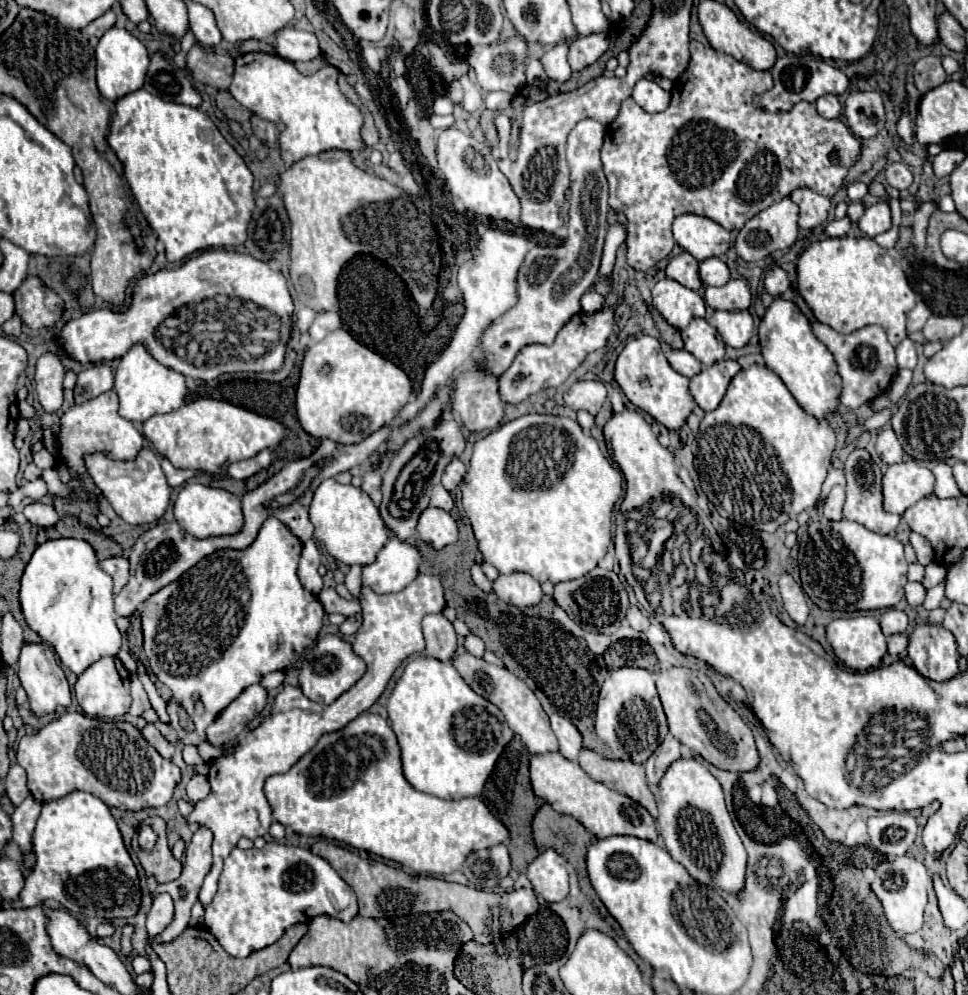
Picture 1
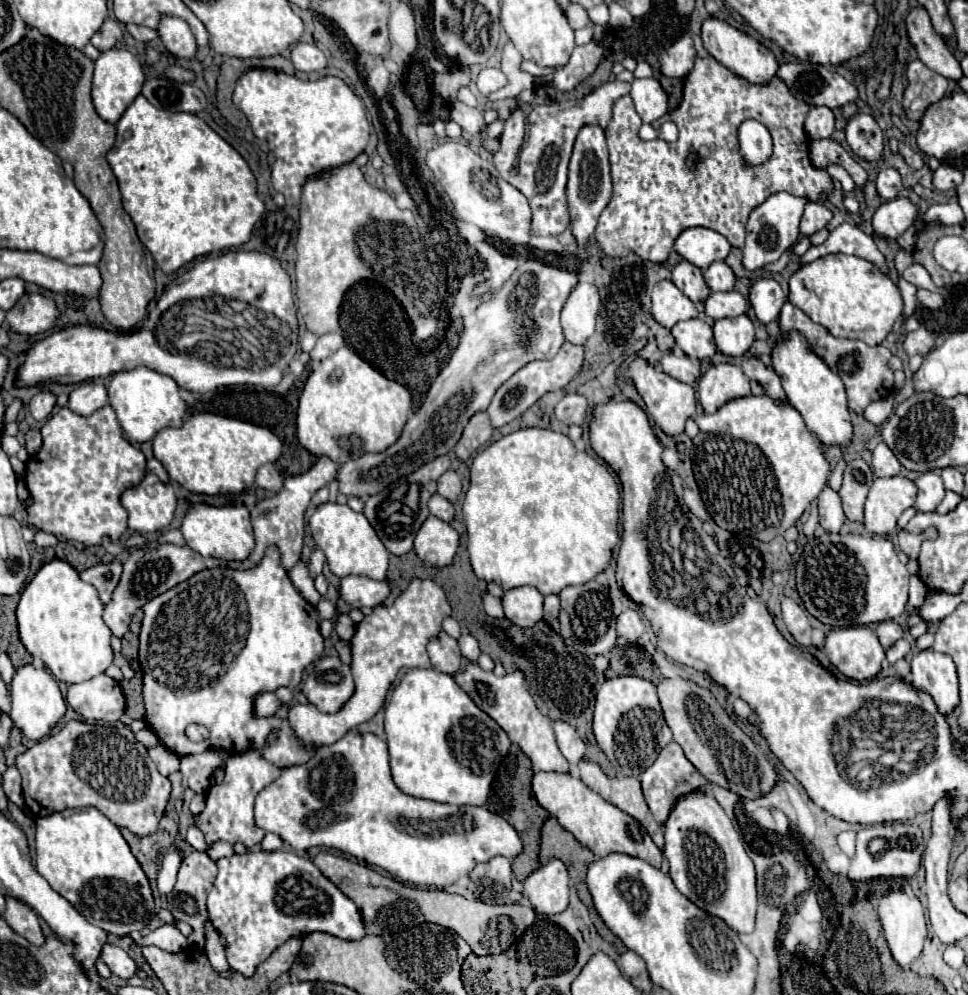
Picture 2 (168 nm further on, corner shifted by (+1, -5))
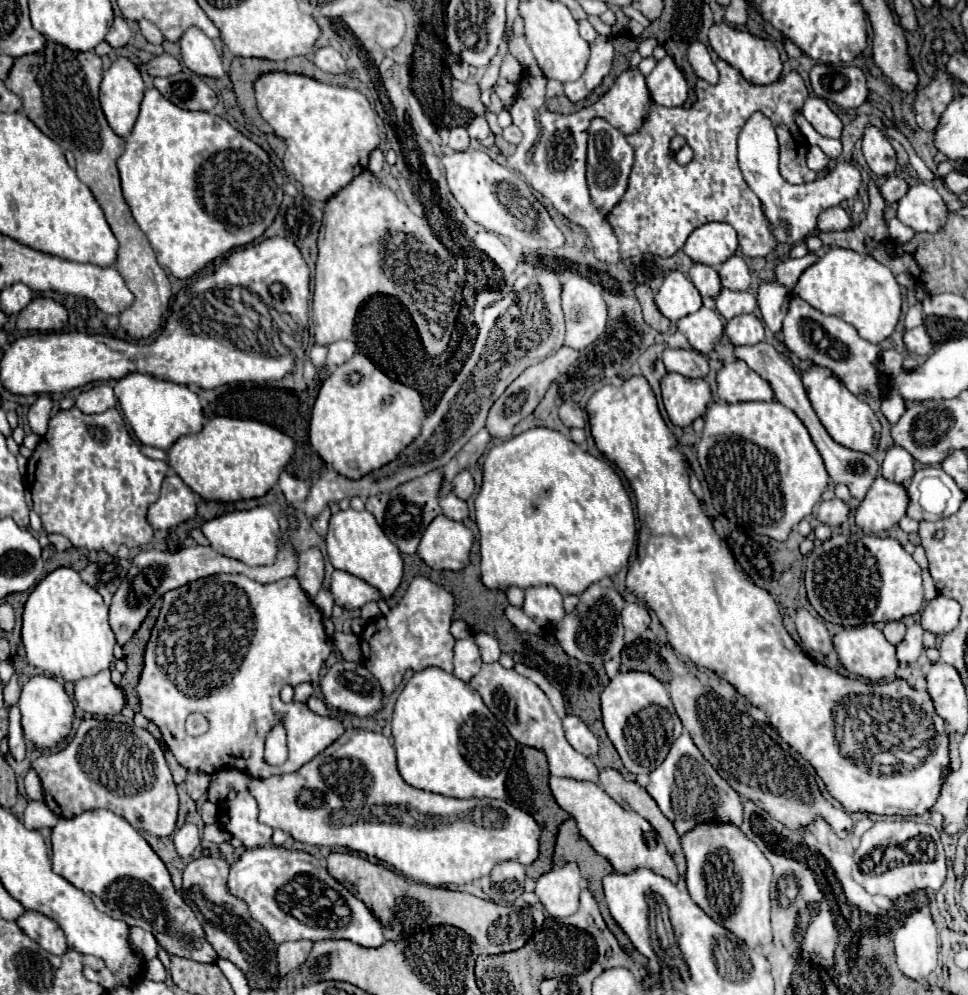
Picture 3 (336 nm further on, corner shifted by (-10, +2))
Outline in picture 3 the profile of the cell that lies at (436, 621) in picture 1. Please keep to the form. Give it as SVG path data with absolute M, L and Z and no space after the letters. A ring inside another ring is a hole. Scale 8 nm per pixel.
M464 638L464 640L456 640L454 644L454 674L464 680L470 682L470 678L480 670L480 652L476 648L476 642L472 638Z

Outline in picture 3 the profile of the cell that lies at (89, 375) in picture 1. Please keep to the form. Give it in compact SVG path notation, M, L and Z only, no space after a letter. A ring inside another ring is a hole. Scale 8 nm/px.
M96 384L76 396L76 408L80 408L84 414L106 412L108 408L114 406L116 406L116 396L112 392L112 386L108 384Z

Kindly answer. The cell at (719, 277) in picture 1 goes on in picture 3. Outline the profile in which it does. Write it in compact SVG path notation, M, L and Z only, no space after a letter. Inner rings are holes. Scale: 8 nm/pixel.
M740 256L728 258L720 266L718 274L720 274L722 286L728 290L748 290L748 286L750 286L750 270Z

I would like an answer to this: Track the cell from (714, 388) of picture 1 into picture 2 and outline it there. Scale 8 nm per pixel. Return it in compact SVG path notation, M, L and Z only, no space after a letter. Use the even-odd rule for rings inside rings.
M711 365L699 379L699 403L705 413L715 413L727 401L747 397L749 379L737 365Z

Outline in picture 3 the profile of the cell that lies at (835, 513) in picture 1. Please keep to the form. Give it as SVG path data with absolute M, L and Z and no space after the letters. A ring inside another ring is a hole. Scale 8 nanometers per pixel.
M840 498L826 500L818 508L818 520L824 522L824 524L828 524L828 526L840 526L840 524L844 524L848 520L848 514L850 514L850 508Z

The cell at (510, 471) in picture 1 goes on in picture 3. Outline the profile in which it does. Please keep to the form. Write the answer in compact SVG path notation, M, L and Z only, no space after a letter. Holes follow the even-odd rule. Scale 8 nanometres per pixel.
M530 428L496 444L484 460L484 480L474 500L480 530L482 582L488 588L552 584L562 596L580 594L588 584L618 574L636 542L636 520L632 502L612 466L582 450L558 430Z

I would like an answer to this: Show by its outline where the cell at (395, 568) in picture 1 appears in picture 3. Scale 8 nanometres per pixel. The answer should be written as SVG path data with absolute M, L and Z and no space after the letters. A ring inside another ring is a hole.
M334 570L330 590L334 594L336 604L342 608L348 608L348 610L362 608L368 602L380 600L380 594L374 586L370 586L362 578L348 574L348 572L342 572L342 570Z

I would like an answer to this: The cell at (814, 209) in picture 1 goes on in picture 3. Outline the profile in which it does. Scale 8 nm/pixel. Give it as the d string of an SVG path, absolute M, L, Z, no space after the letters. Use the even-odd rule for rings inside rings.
M832 206L820 212L818 216L818 230L820 232L832 232L832 230L848 230L850 228L850 216L842 206Z

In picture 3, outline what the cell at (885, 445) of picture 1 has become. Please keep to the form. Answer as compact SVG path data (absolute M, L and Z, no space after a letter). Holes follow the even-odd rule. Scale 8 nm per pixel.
M902 446L888 448L882 462L882 476L892 482L908 482L914 476L914 458Z

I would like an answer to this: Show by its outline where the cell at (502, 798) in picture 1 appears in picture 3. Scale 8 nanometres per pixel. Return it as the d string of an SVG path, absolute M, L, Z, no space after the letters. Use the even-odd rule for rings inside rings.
M518 746L514 764L510 766L508 772L508 780L506 780L506 792L508 792L508 800L518 806L524 808L528 814L534 816L534 820L542 826L542 836L540 836L540 856L526 866L526 874L530 878L536 880L536 876L542 876L544 872L548 872L552 868L552 852L554 852L554 842L556 842L556 832L558 826L568 818L568 814L556 804L550 788L548 788L548 762L546 756L530 746Z

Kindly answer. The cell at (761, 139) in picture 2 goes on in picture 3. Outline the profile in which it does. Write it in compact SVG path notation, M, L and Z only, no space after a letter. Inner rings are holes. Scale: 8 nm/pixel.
M754 112L744 124L738 138L740 170L748 186L762 202L762 210L770 222L774 240L778 244L798 244L816 230L816 218L822 210L830 206L838 206L842 200L850 200L858 194L858 188L862 186L862 178L856 166L848 162L838 162L838 166L824 178L800 186L788 184L778 172L778 152L780 152L780 144L778 144L774 124L762 112Z

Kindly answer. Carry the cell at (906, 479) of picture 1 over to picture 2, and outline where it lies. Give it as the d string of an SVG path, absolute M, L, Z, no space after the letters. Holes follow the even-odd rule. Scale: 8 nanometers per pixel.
M903 475L875 479L865 501L865 529L875 535L887 535L897 527L899 515L913 505L917 487Z

